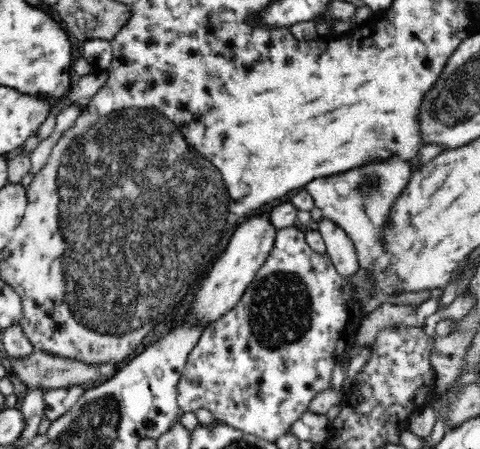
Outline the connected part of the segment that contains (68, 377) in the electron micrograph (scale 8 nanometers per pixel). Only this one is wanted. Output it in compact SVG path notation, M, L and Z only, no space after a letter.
M33 350L29 355L10 358L8 372L28 389L45 392L90 383L98 374L98 367Z

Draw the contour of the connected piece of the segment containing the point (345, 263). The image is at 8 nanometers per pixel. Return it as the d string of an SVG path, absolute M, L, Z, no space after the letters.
M327 218L321 219L319 222L319 231L324 237L325 246L328 256L331 258L333 265L342 278L354 278L360 270L359 260L356 256L353 242L348 235Z

